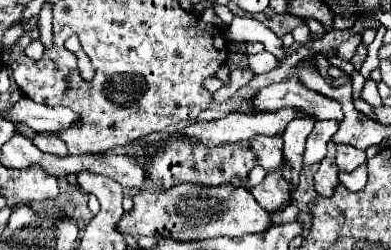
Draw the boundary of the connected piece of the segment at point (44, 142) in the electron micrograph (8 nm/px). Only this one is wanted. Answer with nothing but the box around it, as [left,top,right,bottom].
[33,133,67,157]

